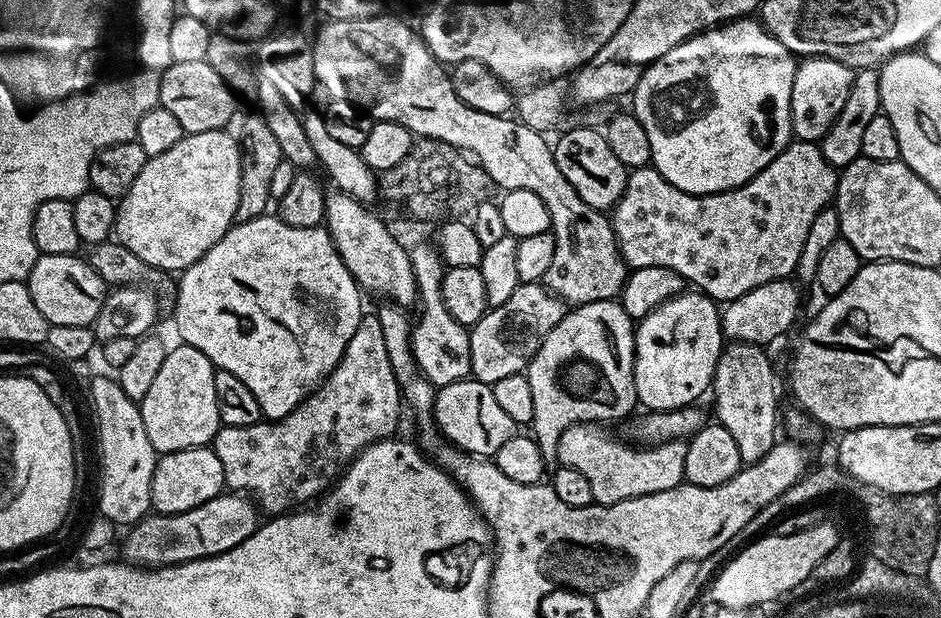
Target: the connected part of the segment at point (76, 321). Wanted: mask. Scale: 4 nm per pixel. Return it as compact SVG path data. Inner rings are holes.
M66 254L37 255L34 266L30 270L26 281L30 290L30 298L34 298L34 306L42 310L42 318L46 318L49 325L58 326L92 326L95 325L98 314L104 305L106 285L104 279L93 270L83 255L67 256Z

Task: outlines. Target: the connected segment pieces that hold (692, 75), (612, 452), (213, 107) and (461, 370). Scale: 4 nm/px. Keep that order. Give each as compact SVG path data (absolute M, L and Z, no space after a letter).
M756 18L729 20L726 24L692 36L686 42L674 46L674 50L662 54L662 58L658 58L645 68L638 86L630 94L631 111L638 118L638 122L642 122L642 130L646 130L646 138L650 138L651 167L656 168L658 174L666 178L666 182L678 186L678 190L686 190L695 196L711 196L714 192L729 192L732 188L740 188L746 182L750 182L750 178L754 178L762 169L770 166L770 162L774 162L774 158L778 158L781 150L787 148L793 139L792 91L797 63L797 57L793 56L790 50L786 50L786 46L782 46L782 42L778 42L778 38L774 38L774 34L770 34L763 23Z
M599 423L572 424L558 438L554 449L559 467L579 470L590 481L598 504L617 504L646 494L658 494L685 483L687 443L682 440L642 448L623 439L615 440Z
M207 60L202 62L178 62L169 64L162 74L160 83L159 107L170 110L174 118L182 126L182 130L189 132L205 132L206 130L227 129L232 115L236 112L236 100L231 88L222 82L218 70L210 66Z
M420 244L411 249L413 272L419 292L418 309L420 317L415 317L412 329L412 353L420 372L437 388L444 388L450 382L467 380L472 376L470 362L469 329L456 321L444 308L442 282L446 265L437 249L428 244Z

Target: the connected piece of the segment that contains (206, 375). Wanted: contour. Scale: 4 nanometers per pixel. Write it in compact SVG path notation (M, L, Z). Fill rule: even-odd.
M181 343L179 347L169 351L146 398L138 402L142 426L146 426L146 438L150 438L150 446L157 454L211 445L222 427L218 394L214 394L217 369L213 368L210 358L206 358L202 350L194 350L186 343Z

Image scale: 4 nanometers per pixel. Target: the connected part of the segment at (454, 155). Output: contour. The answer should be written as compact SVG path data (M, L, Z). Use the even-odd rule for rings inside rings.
M417 139L412 153L398 166L383 173L382 192L396 204L401 204L416 220L459 220L474 213L494 192L492 180L481 164L469 158L459 148L441 140Z

